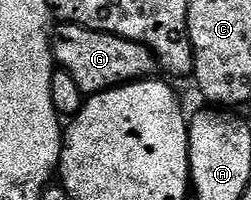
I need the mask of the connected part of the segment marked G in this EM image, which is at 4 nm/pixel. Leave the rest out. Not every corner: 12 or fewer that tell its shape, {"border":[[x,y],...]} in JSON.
{"border":[[63,24],[53,57],[84,92],[147,80],[141,42]]}

